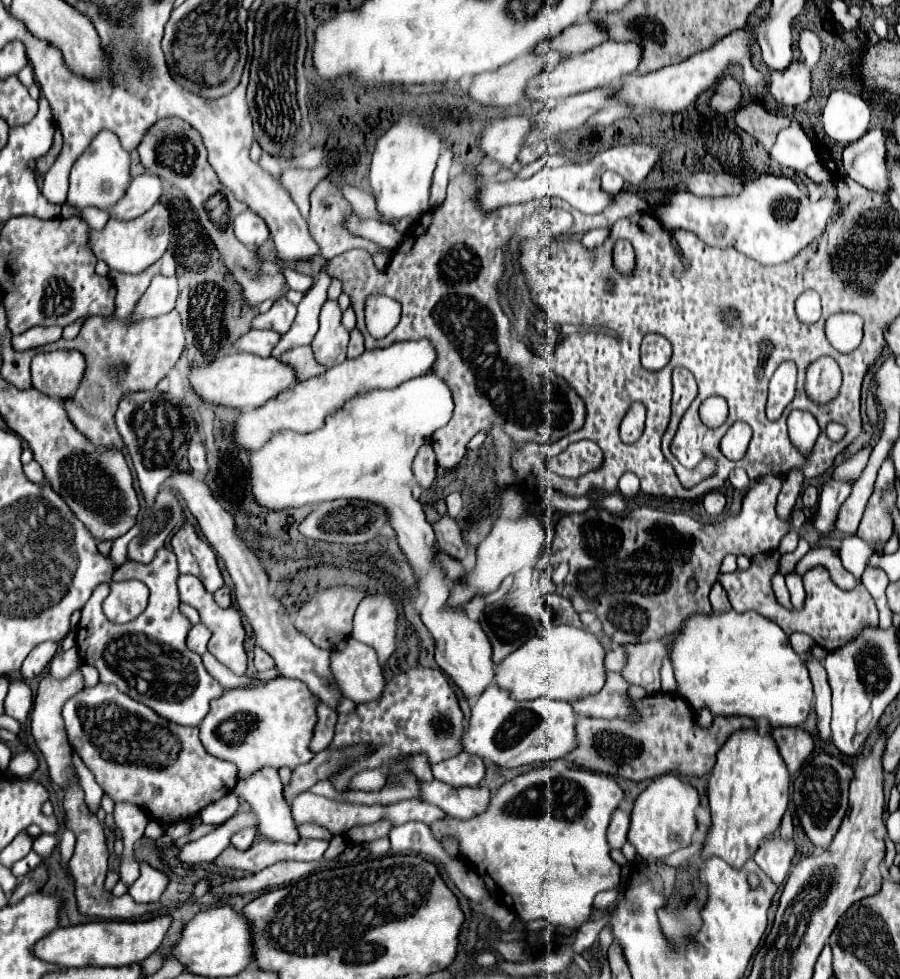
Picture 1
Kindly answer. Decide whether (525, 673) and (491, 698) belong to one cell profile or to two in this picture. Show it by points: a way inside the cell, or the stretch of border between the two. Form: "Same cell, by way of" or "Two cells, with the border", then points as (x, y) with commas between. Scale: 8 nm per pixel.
Two cells, with the border (494, 683), (497, 685), (497, 688), (505, 689), (505, 692), (508, 692), (509, 696), (516, 701), (546, 696), (550, 699), (570, 702), (572, 704)

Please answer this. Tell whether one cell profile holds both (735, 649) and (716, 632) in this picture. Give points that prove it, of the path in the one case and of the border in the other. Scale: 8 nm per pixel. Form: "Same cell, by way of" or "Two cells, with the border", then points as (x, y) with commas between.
Same cell, by way of (720, 654)

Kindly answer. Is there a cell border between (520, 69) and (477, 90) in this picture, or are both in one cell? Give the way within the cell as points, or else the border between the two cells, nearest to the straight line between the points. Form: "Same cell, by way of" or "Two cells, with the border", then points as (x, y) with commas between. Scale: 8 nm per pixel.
Same cell, by way of (499, 83)

